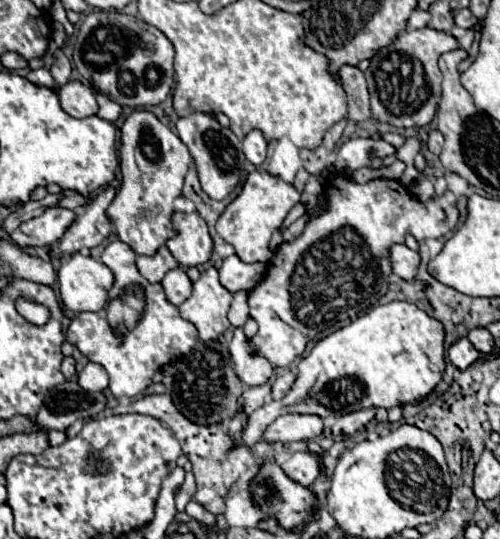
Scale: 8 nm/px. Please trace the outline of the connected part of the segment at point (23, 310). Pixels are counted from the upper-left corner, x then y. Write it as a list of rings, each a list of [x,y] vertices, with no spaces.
[[[22,297],[16,301],[16,309],[24,319],[28,319],[34,325],[44,325],[48,321],[48,315],[50,315],[44,305],[36,305],[36,303],[26,301]]]

